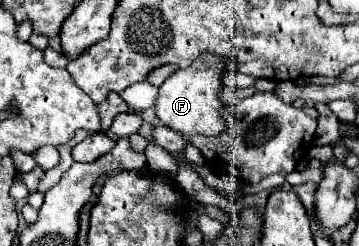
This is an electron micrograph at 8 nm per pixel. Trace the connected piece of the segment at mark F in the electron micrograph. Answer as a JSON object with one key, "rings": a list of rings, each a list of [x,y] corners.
{"rings":[[[202,53],[190,67],[178,69],[172,73],[158,89],[156,97],[156,117],[166,125],[176,131],[180,131],[184,137],[204,133],[204,135],[216,135],[226,129],[226,119],[222,115],[224,111],[224,101],[222,101],[222,91],[224,91],[224,75],[228,73],[226,69],[228,63],[224,63],[224,57],[218,57],[214,53]]]}

